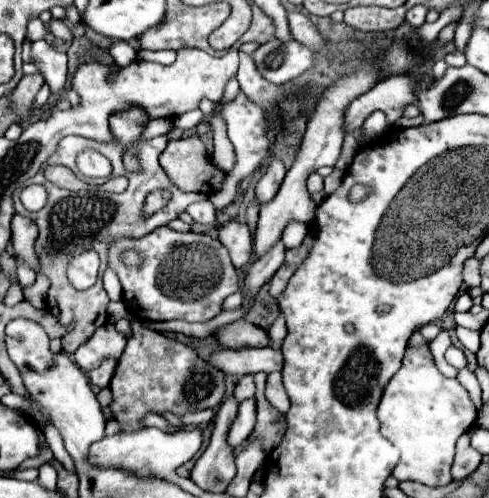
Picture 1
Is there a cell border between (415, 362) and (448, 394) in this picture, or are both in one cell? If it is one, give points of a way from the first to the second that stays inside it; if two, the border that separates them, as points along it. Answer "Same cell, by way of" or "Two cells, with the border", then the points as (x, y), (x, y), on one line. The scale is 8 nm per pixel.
Same cell, by way of (428, 388)

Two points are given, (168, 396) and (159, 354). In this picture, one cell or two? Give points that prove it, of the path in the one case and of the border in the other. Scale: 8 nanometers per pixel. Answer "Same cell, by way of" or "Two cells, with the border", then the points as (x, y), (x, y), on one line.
Same cell, by way of (167, 376)

